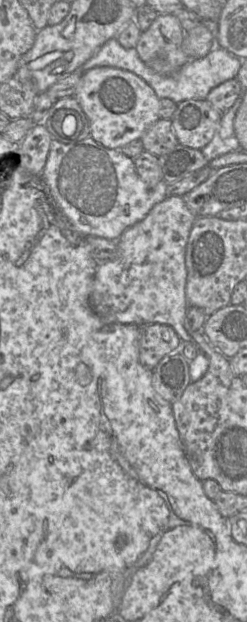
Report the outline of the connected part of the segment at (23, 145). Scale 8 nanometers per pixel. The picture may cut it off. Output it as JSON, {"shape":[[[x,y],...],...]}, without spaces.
{"shape":[[[43,123],[35,124],[20,142],[20,165],[33,175],[42,174],[52,139]]]}

